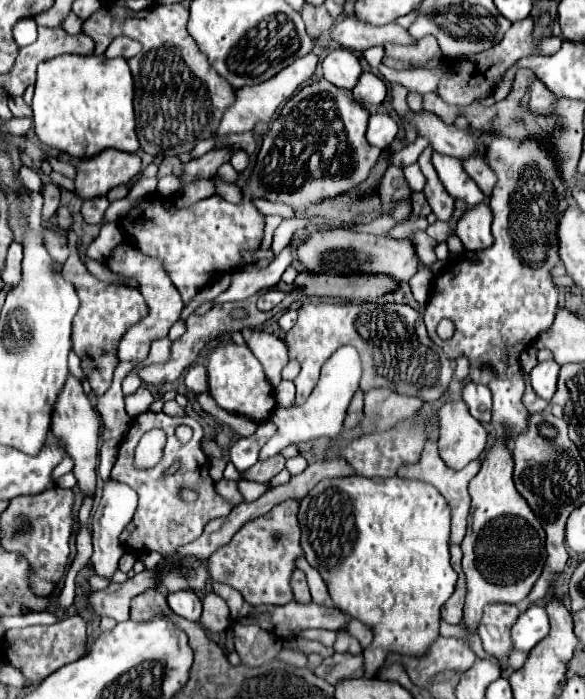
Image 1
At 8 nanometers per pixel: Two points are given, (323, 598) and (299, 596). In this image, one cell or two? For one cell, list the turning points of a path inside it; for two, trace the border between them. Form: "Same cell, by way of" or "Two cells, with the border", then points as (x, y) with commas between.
Two cells, with the border (296, 568), (303, 570), (305, 572), (308, 581), (308, 586), (310, 587), (310, 594), (312, 595), (312, 602)

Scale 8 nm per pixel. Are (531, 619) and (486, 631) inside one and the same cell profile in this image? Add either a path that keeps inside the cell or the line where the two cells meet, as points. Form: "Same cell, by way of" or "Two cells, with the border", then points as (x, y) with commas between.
Two cells, with the border (514, 650), (512, 646), (511, 629), (513, 628), (513, 623), (515, 623), (515, 621), (519, 618), (519, 615), (522, 613), (522, 609)

